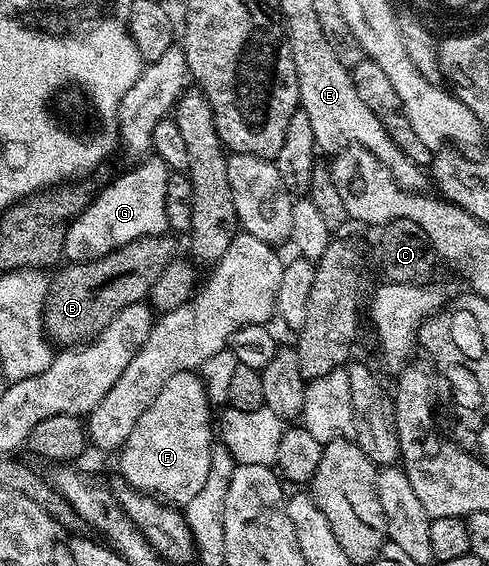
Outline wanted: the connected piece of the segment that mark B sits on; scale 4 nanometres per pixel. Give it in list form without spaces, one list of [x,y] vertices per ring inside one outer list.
[[[169,235],[140,237],[131,243],[120,245],[107,255],[96,257],[93,261],[62,264],[56,270],[58,273],[52,274],[49,293],[45,296],[45,335],[50,342],[57,347],[85,345],[96,339],[105,330],[107,323],[111,323],[111,319],[115,319],[115,315],[123,311],[123,307],[144,302],[155,287],[155,283],[159,283],[159,275],[163,275],[163,271],[167,271],[167,267],[175,259],[176,253],[173,252],[176,251],[177,245],[172,239],[174,240]]]

